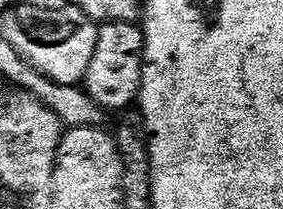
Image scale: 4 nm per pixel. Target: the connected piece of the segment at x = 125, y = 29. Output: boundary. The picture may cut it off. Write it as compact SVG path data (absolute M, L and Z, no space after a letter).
M105 21L97 31L97 47L90 59L89 70L82 82L85 93L94 99L105 111L127 110L128 104L140 95L142 71L144 70L144 31L131 21Z

